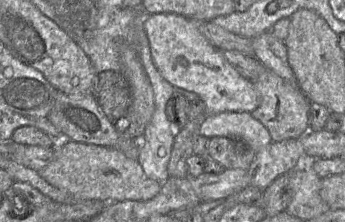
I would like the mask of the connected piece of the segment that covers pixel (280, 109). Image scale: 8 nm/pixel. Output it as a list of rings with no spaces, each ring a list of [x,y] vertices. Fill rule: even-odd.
[[[269,69],[264,70],[252,82],[259,96],[259,105],[251,114],[267,128],[273,142],[299,139],[310,130],[309,110],[311,102],[297,85],[292,85]]]

